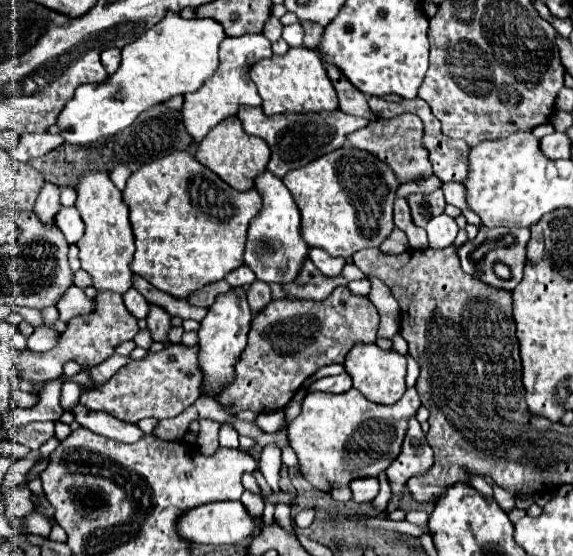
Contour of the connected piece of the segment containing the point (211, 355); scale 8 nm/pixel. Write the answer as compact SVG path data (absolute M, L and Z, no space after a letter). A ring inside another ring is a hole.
M234 287L228 293L222 293L216 297L212 307L208 307L208 315L204 317L200 331L198 331L198 347L200 347L200 369L204 373L204 385L210 387L216 395L222 391L226 383L234 379L234 363L238 361L238 355L246 347L246 335L250 329L252 311L246 301L246 291L242 287Z

